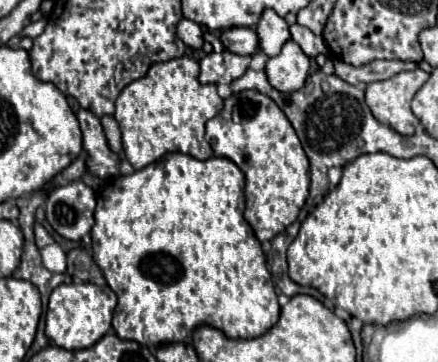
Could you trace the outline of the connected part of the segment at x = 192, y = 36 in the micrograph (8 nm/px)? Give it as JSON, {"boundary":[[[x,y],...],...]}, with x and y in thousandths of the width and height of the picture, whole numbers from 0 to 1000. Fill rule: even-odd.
{"boundary":[[[411,52],[406,75],[402,75],[402,91],[406,91],[406,102],[411,102],[434,135],[457,135],[461,119],[466,119],[457,69],[447,69],[447,64],[434,58],[434,52]]]}

